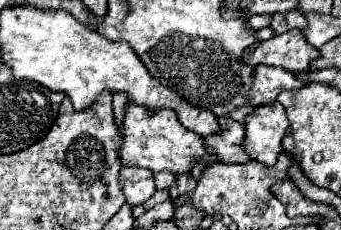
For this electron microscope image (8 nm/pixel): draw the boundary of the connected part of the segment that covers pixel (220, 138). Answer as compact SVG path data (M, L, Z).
M226 118L220 120L220 128L220 134L206 138L206 148L218 154L218 160L226 164L250 162L252 158L244 150L244 128L238 126L238 122L226 122Z

